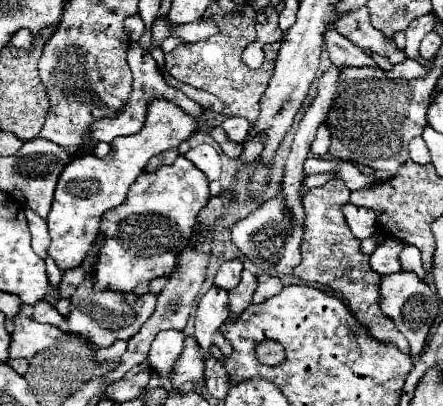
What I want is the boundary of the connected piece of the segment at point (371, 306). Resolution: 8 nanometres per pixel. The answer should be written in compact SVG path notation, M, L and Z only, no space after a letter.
M333 178L319 188L311 188L303 198L305 208L305 232L301 242L303 262L295 268L293 276L305 282L317 282L329 286L331 290L343 294L345 302L349 304L351 312L357 320L369 330L369 334L381 342L395 344L401 352L409 354L409 344L405 336L395 328L389 316L383 316L379 308L379 280L381 276L369 268L369 256L361 252L361 240L355 238L347 226L347 220L341 212L345 204L349 204L351 190L345 186L343 180Z

